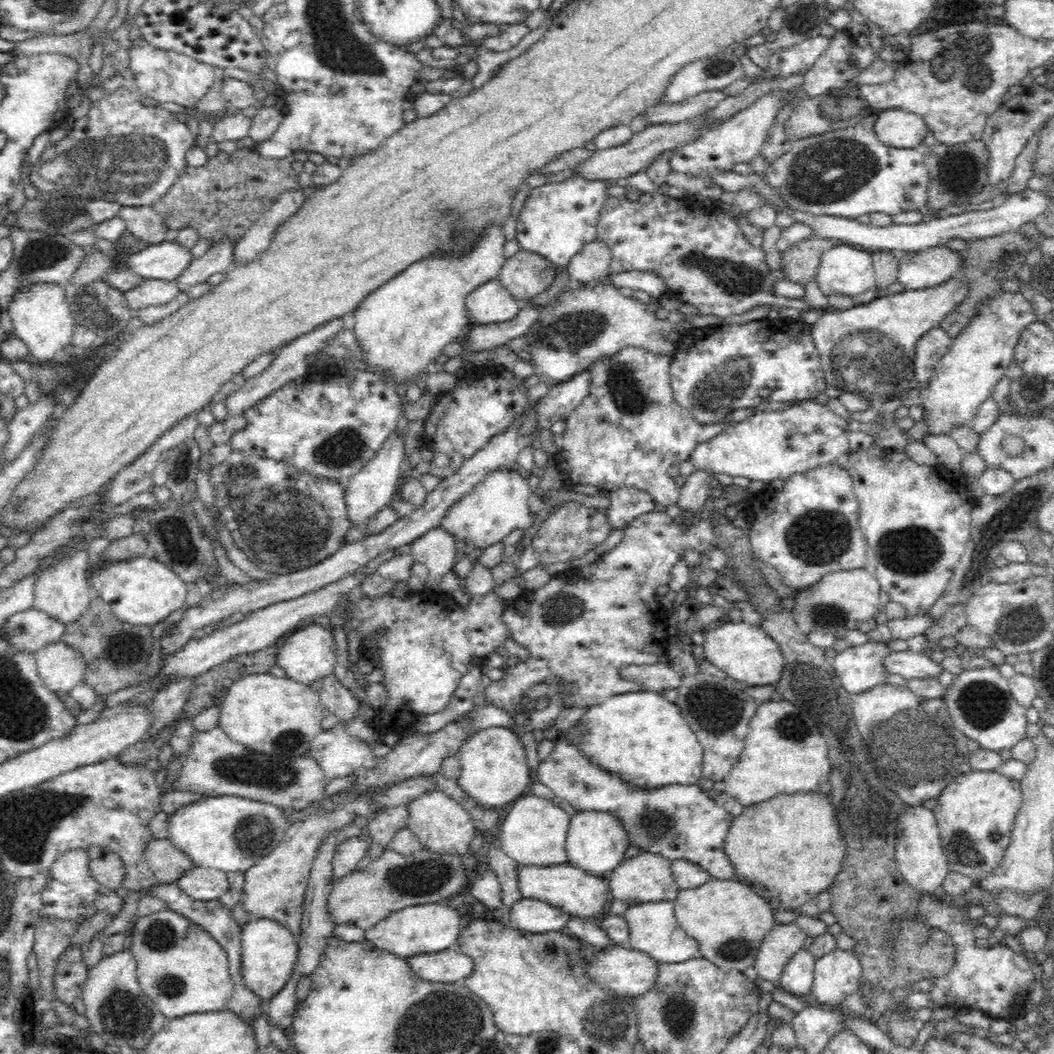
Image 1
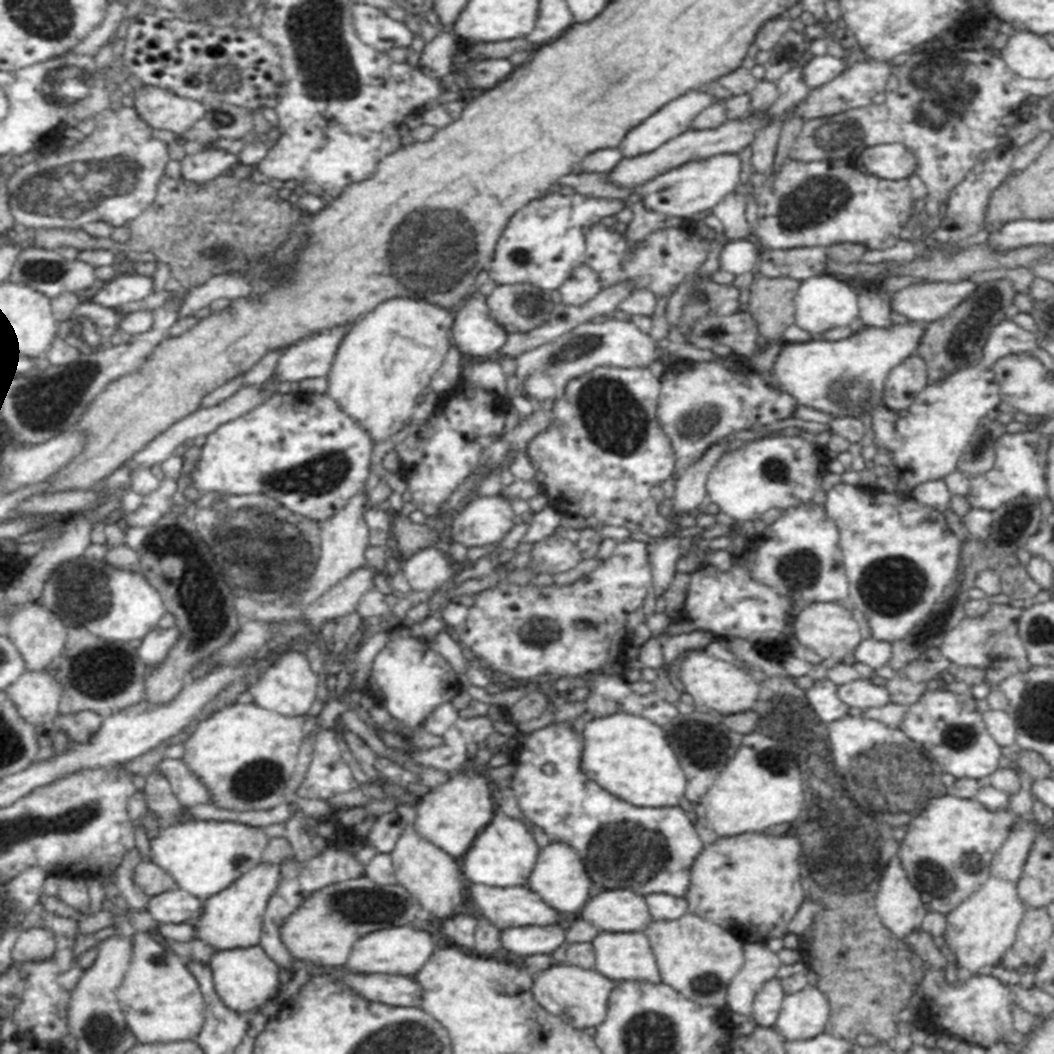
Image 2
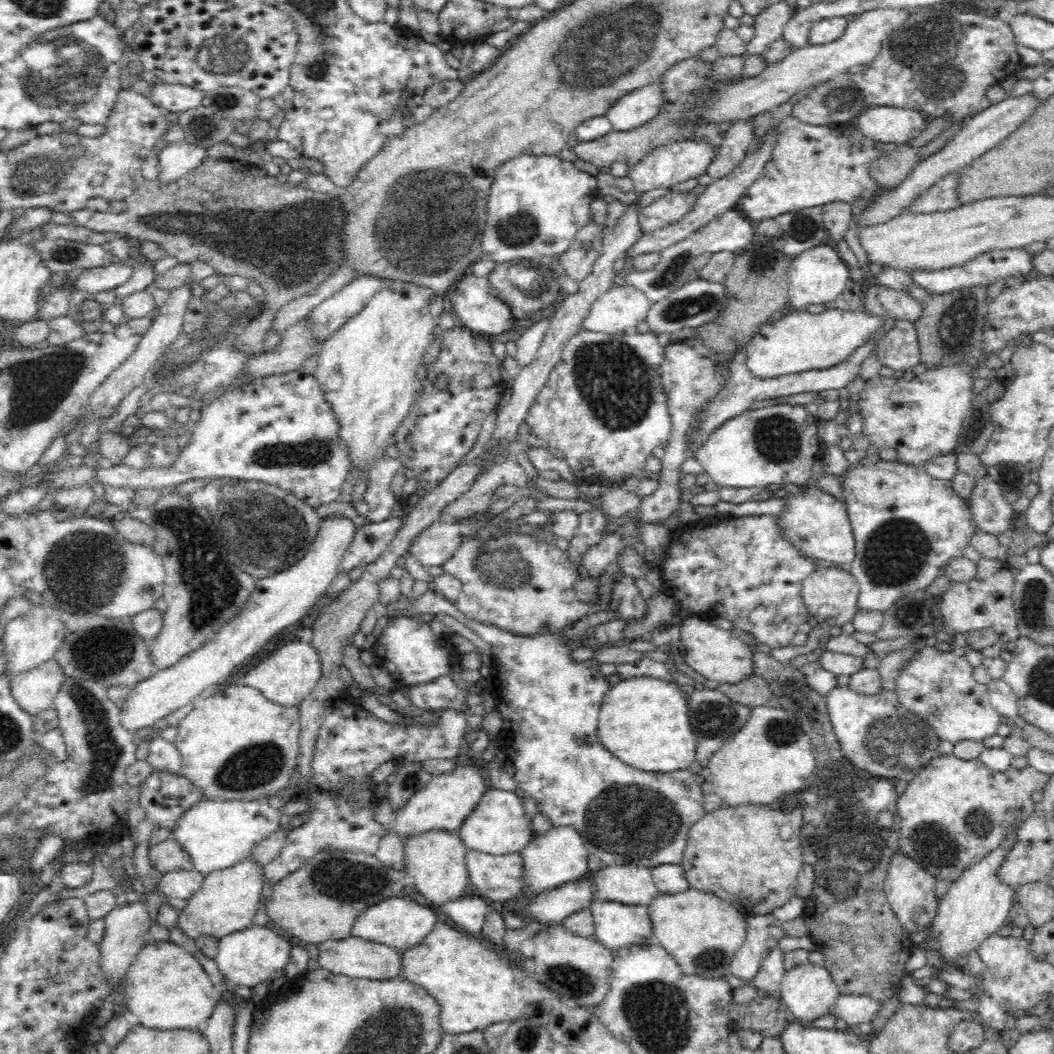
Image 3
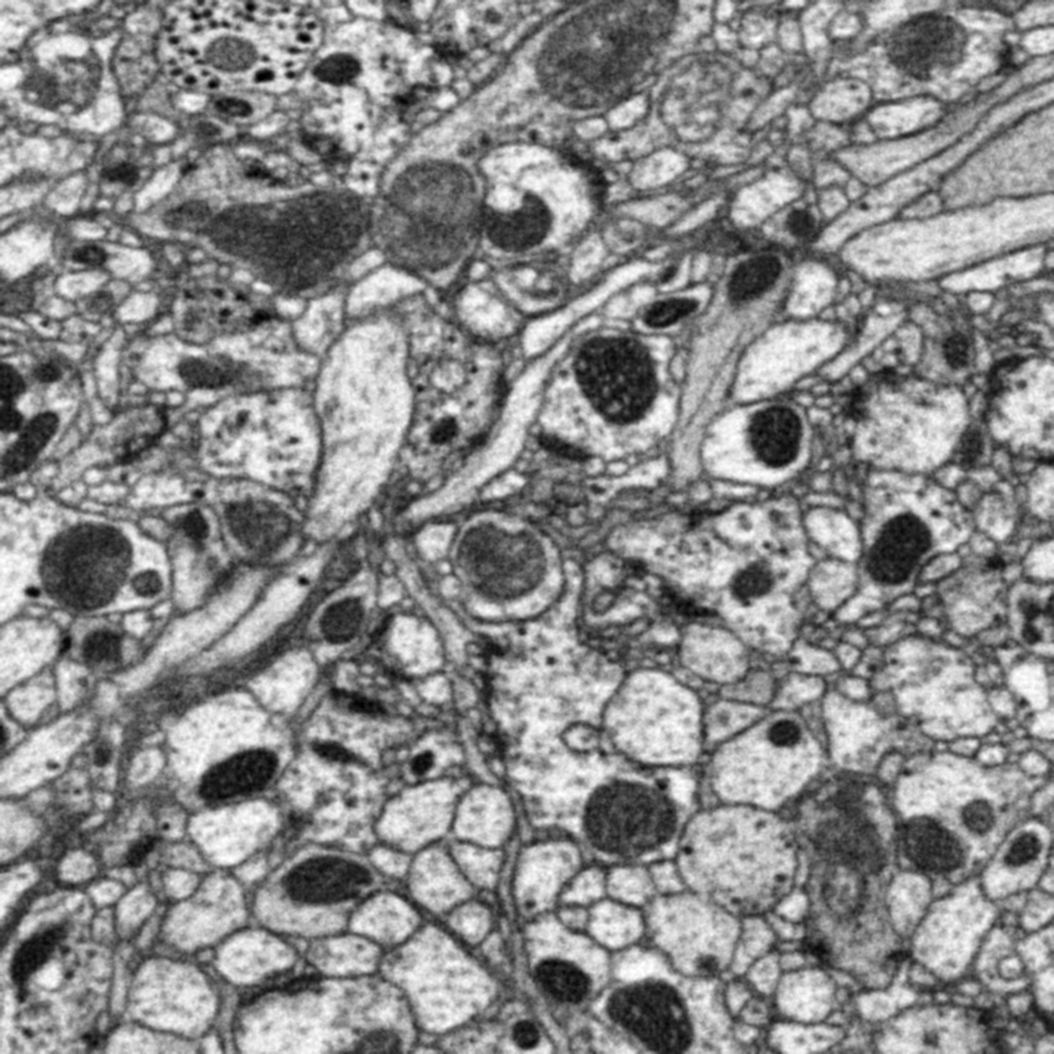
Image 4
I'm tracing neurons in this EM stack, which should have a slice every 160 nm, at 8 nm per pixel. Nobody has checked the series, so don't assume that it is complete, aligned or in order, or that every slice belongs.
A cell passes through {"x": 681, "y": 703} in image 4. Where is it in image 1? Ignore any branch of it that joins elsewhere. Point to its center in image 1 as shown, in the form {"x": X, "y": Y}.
{"x": 641, "y": 736}

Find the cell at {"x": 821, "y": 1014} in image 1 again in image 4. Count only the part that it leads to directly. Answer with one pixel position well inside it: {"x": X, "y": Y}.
{"x": 873, "y": 1005}

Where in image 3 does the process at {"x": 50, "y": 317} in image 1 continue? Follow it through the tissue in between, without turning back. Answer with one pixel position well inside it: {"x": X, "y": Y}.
{"x": 9, "y": 284}

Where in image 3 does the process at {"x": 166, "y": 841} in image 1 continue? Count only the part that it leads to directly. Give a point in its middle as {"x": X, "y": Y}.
{"x": 168, "y": 856}

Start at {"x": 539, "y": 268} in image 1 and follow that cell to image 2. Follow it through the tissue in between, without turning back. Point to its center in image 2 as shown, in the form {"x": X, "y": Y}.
{"x": 501, "y": 304}

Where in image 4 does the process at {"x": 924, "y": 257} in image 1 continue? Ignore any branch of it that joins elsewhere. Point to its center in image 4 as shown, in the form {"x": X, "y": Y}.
{"x": 1026, "y": 263}

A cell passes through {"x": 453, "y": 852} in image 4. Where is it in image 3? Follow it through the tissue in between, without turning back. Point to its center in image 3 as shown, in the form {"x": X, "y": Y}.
{"x": 498, "y": 879}

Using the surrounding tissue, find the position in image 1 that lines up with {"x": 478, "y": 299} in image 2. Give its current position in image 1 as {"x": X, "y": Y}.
{"x": 496, "y": 270}

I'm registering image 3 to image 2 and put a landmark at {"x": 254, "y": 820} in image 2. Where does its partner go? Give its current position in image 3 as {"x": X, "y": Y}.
{"x": 259, "y": 799}

